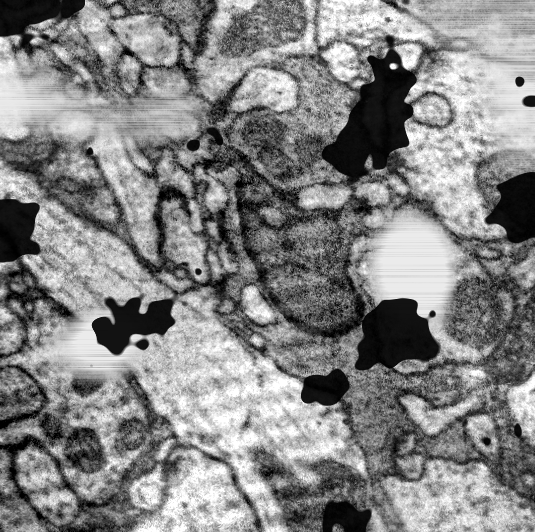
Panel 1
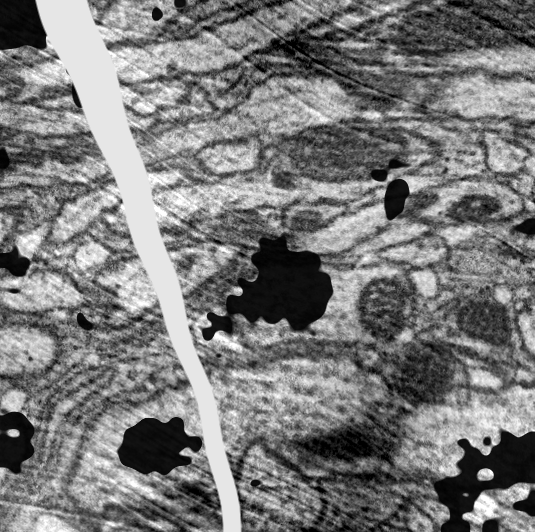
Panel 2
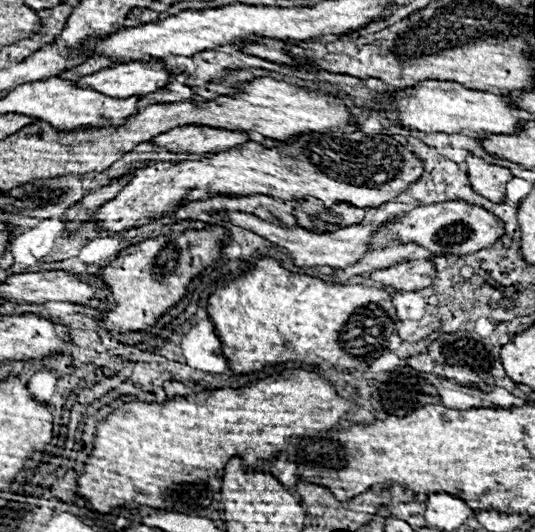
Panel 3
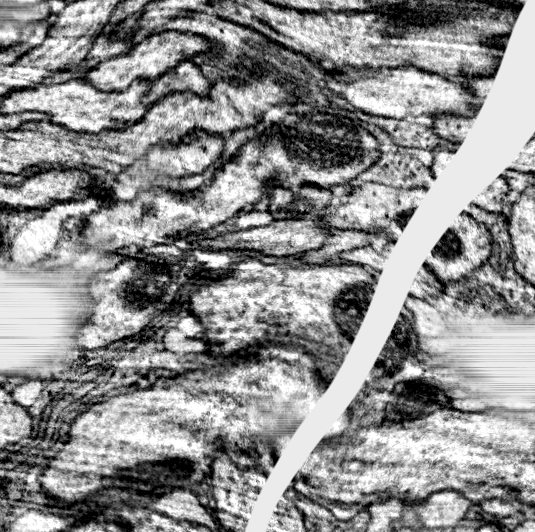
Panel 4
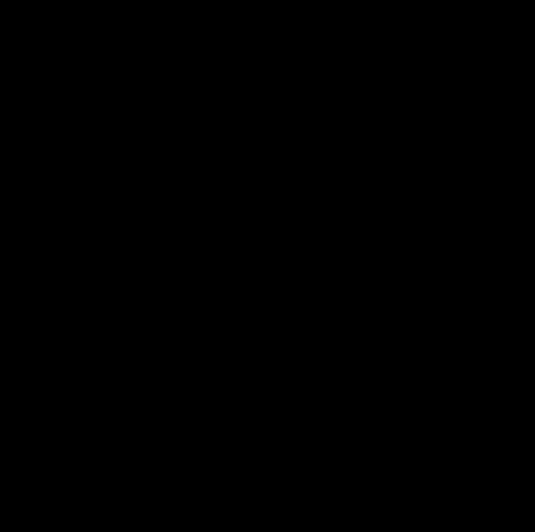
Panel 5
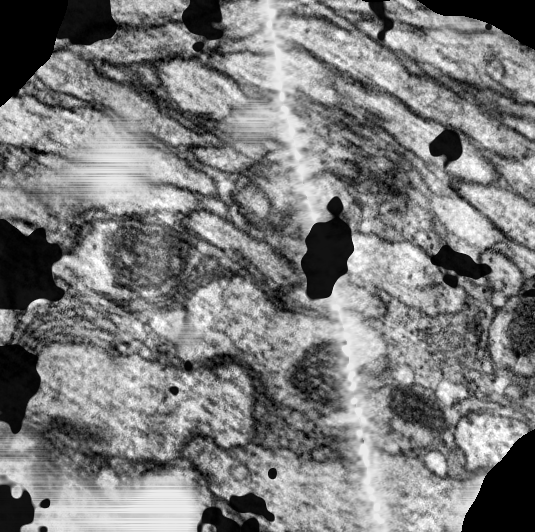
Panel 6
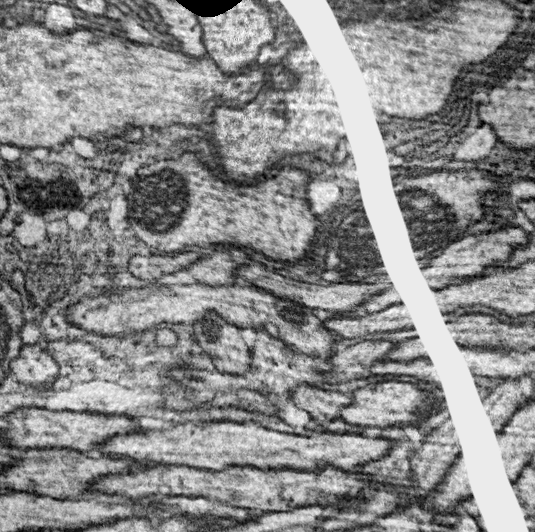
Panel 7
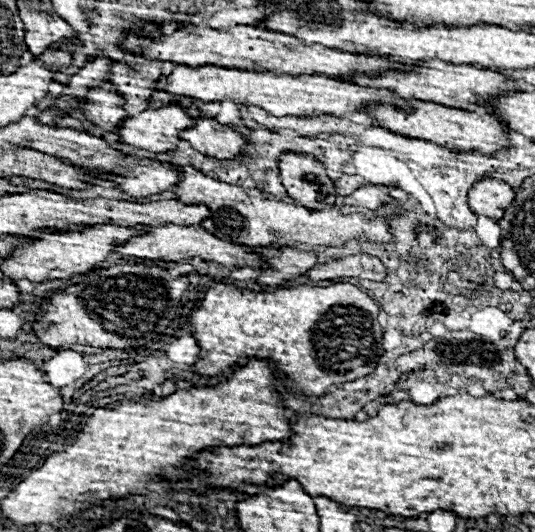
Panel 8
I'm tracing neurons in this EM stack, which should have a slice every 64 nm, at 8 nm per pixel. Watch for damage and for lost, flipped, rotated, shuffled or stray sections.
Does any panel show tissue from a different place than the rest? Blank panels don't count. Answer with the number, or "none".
1

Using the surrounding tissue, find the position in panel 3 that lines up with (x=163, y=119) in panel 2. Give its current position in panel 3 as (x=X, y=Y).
(x=138, y=101)

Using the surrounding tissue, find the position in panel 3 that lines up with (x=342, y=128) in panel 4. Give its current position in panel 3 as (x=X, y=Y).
(x=375, y=147)

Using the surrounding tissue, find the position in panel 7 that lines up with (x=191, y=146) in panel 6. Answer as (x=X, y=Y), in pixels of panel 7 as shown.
(x=382, y=353)

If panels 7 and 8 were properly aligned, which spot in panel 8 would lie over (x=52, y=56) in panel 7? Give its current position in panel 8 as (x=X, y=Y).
(x=454, y=482)

